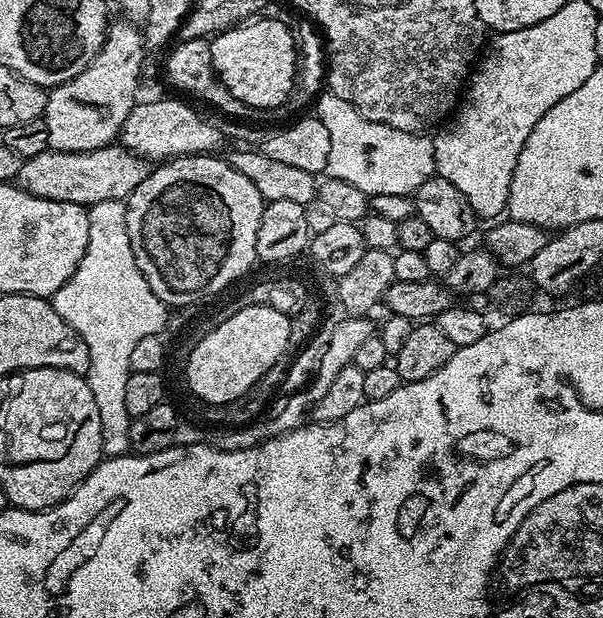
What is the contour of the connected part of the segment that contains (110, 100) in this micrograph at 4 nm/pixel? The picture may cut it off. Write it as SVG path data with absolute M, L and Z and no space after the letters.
M111 22L100 53L80 73L59 87L49 88L45 120L48 125L49 150L91 151L111 146L121 136L122 126L138 95L138 78L142 75L144 35L133 22Z

